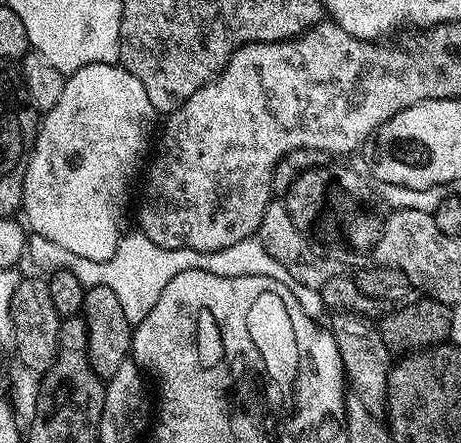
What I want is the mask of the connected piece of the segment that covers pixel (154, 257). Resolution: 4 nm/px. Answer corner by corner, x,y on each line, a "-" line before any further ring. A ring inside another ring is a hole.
140,233
122,234
119,245
113,256
107,261
87,261
87,257
75,257
67,253
55,241
47,241
47,237
39,237
30,234
27,239
27,259
30,259
37,267
42,267
45,273
71,270
79,277
79,281
88,289
95,285
107,285
107,289
115,292
119,297
119,306
123,308
123,314
127,321
134,325
141,323
147,313
159,301
159,293
167,289
167,281
184,271
199,269
207,273
215,273
221,277
271,277
281,279
283,272
279,261
267,253
267,249
261,244
260,238
235,241
235,245
227,245
227,249
218,251
192,251
191,249
175,249
164,251
159,245
155,245

